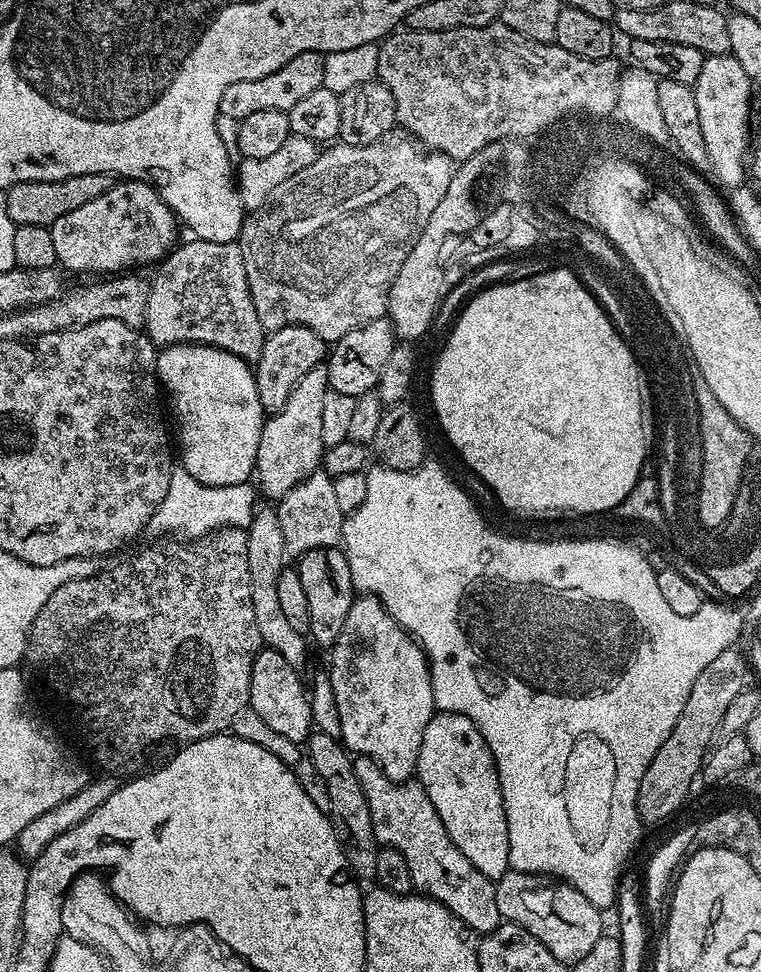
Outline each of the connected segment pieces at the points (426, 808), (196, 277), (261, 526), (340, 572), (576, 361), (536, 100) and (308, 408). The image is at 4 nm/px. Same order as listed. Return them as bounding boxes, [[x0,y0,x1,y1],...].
[[352,756,502,934],[143,238,266,362],[246,507,308,669],[298,547,354,650],[432,272,642,512],[376,24,622,162],[254,367,329,501]]

